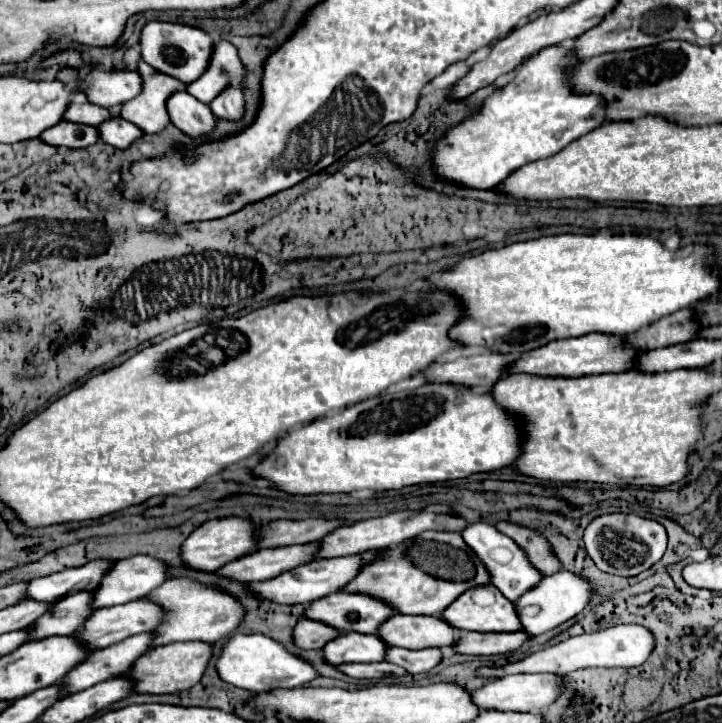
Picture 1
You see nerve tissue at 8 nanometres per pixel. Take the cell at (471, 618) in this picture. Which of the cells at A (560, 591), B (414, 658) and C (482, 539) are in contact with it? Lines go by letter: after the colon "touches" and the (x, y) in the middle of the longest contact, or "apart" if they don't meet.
A: touches (518, 616)
B: apart
C: touches (503, 592)

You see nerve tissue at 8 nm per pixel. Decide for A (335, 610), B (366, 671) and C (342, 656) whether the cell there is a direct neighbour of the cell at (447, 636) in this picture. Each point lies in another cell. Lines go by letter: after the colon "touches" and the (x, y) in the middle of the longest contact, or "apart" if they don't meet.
A: touches (385, 620)
B: apart
C: touches (383, 640)

